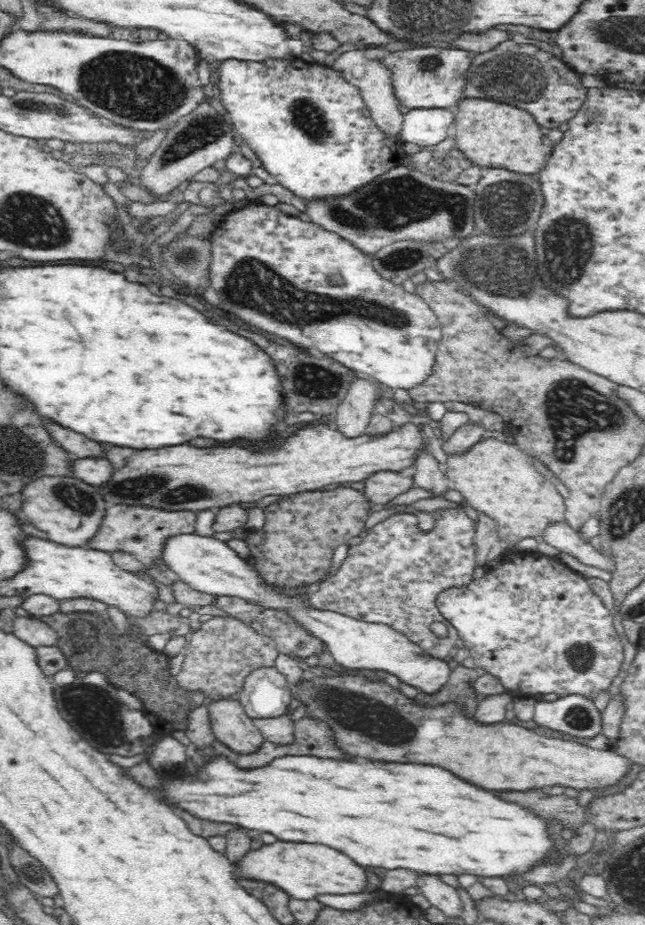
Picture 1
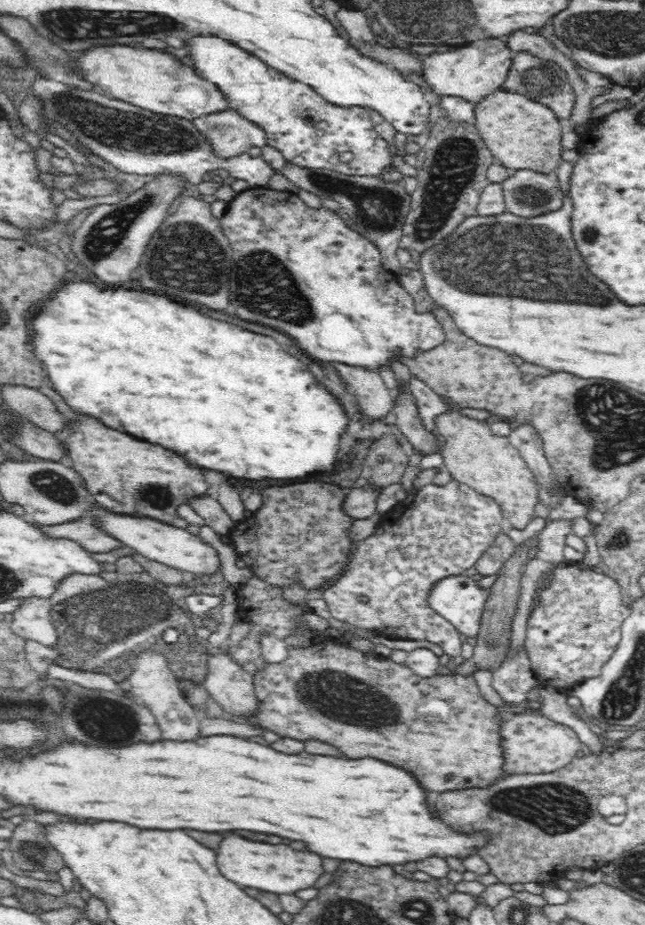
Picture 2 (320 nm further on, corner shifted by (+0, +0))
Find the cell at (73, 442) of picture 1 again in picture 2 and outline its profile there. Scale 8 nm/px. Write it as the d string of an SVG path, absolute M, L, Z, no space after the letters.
M8 384L2 396L11 410L23 420L32 422L55 435L62 435L70 424L69 420L58 411L54 401L38 389Z

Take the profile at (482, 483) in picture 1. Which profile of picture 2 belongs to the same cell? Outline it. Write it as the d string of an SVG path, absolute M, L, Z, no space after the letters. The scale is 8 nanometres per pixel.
M453 403L450 405L454 407L455 412L438 416L435 422L441 439L439 452L443 458L443 468L456 482L494 500L503 518L510 520L516 530L524 530L536 516L536 504L539 500L536 477L507 437L492 434L492 429L486 421L458 415L457 408L460 406Z

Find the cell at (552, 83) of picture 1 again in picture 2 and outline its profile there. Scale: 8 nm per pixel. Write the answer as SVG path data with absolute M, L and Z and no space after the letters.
M526 50L516 52L512 56L511 62L506 82L510 82L512 86L510 84L501 84L502 90L524 94L530 100L548 106L558 120L568 120L572 116L575 104L575 90L568 82L564 69L558 63L552 60L544 60L542 57Z

